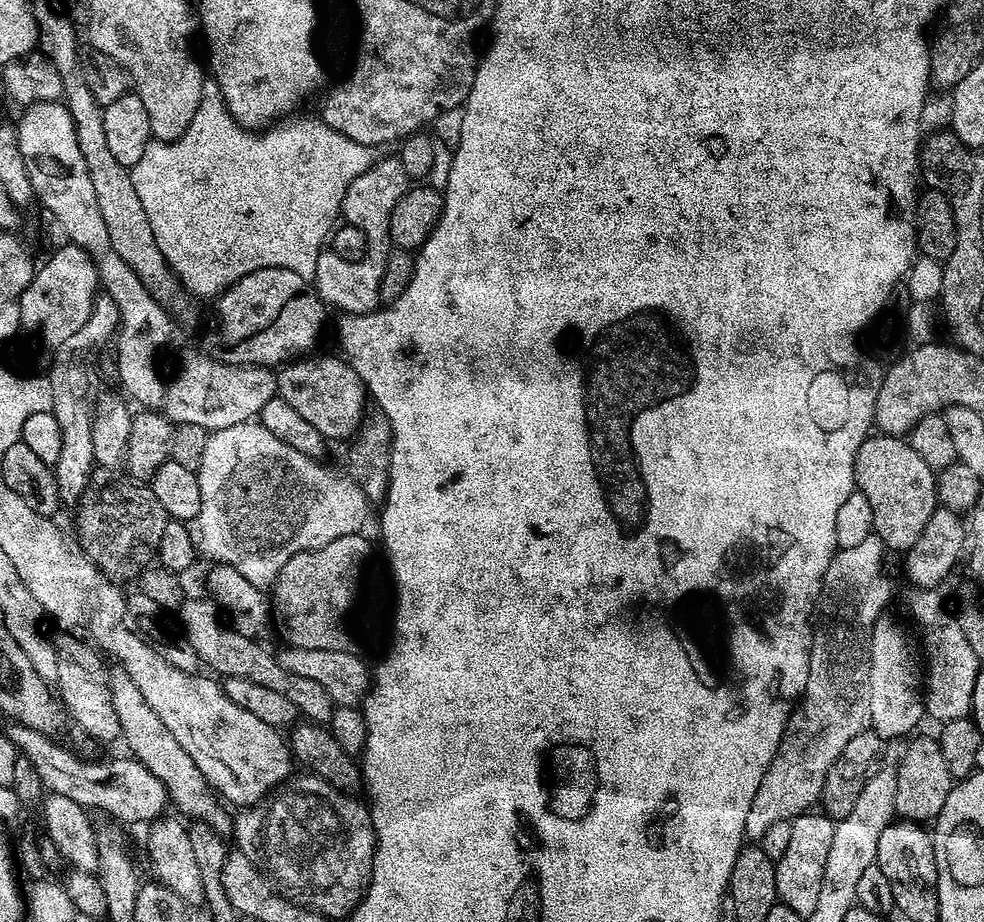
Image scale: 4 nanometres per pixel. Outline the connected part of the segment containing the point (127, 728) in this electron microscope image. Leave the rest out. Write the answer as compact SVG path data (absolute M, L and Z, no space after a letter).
M120 670L111 677L110 693L113 700L115 713L121 722L121 732L123 742L128 743L127 750L138 763L141 763L155 778L162 782L167 792L167 799L181 812L179 815L193 816L193 821L201 824L209 824L215 832L221 834L231 833L234 828L234 820L229 809L218 799L217 793L213 791L208 783L208 779L198 770L194 758L178 746L178 741L174 739L174 734L166 728L162 718L142 698L142 690L134 686L134 682L129 678L128 673Z

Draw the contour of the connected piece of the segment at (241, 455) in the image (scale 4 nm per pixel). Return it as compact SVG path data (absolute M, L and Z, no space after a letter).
M249 422L239 424L238 426L226 426L222 430L211 433L206 442L206 450L202 450L202 466L200 471L196 473L198 478L198 486L202 490L202 510L198 517L198 525L200 524L200 534L198 532L198 548L201 553L204 552L209 556L209 561L217 564L225 564L227 560L232 560L230 566L236 567L240 564L240 568L244 568L244 572L248 572L248 576L252 576L252 582L257 586L268 586L275 581L279 571L282 570L286 562L290 558L298 554L300 551L314 551L316 548L326 546L328 542L333 542L342 535L354 535L359 533L364 527L363 524L368 520L368 509L370 503L364 496L364 491L356 483L352 481L352 477L343 471L335 472L315 456L307 456L298 450L294 450L285 444L280 437L270 434L270 430L266 430L259 422Z

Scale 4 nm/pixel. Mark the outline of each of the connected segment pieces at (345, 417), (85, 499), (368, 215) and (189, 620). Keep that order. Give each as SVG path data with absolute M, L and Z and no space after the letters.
M312 357L295 359L277 371L277 395L289 402L327 441L351 439L365 417L367 387L358 378L357 372L341 357Z
M97 465L93 467L89 486L80 496L76 507L78 507L77 533L75 532L77 543L109 581L121 586L130 580L135 581L145 568L155 561L164 536L164 528L170 518L149 485L133 480L119 469Z
M398 158L377 159L348 187L344 195L346 220L368 236L368 255L362 260L347 260L337 252L321 251L312 280L317 295L325 305L333 304L340 308L336 310L349 316L367 316L381 307L380 283L390 255L390 214L409 187L410 178L406 170L402 170L402 162Z
M187 597L178 609L180 626L183 635L186 636L194 652L198 654L201 663L213 673L221 677L244 677L250 681L261 684L280 694L284 694L288 700L299 709L299 713L309 721L319 724L328 724L333 716L336 705L330 694L318 682L310 678L303 678L281 666L279 659L273 656L252 636L242 635L241 632L232 629L221 616L219 605L213 599Z

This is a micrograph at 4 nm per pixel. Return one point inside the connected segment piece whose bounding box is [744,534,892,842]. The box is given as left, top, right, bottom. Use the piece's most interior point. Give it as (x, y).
(835, 706)

